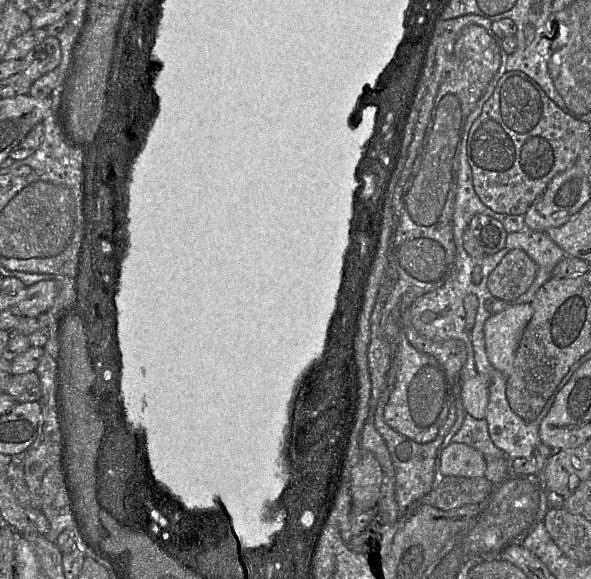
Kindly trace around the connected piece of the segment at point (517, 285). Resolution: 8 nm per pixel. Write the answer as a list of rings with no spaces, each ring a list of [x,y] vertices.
[[[510,250],[489,275],[487,287],[495,298],[515,300],[530,288],[537,270],[537,264],[526,252]]]

